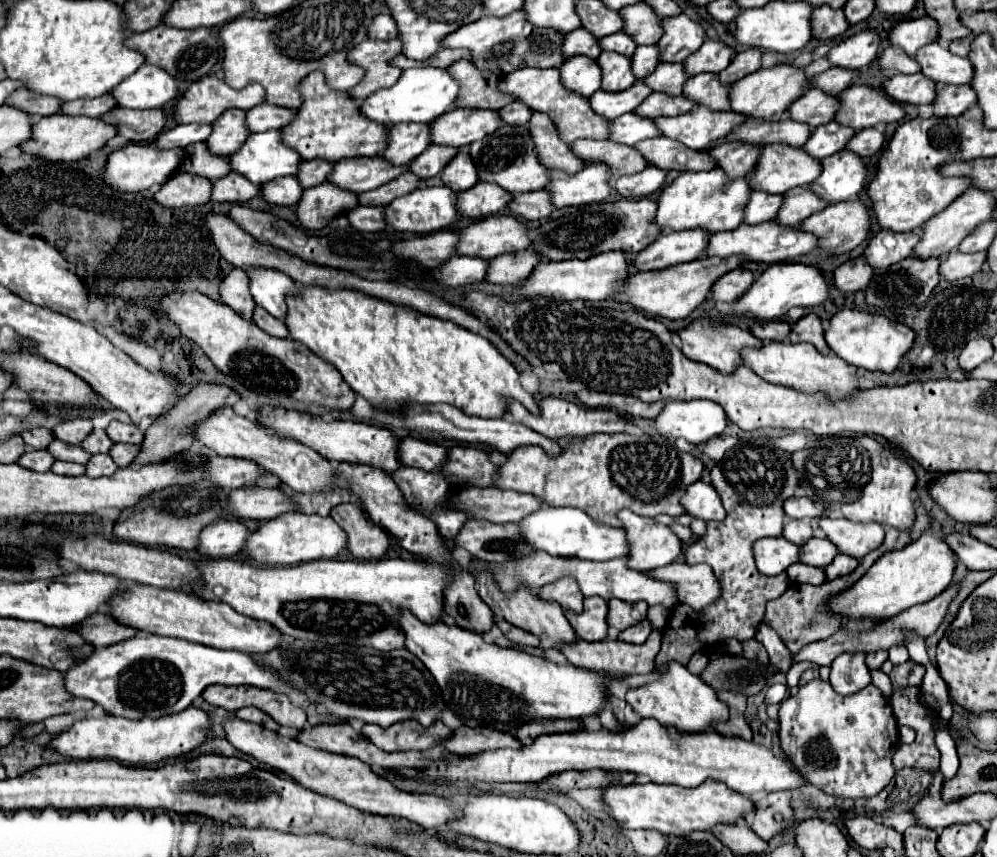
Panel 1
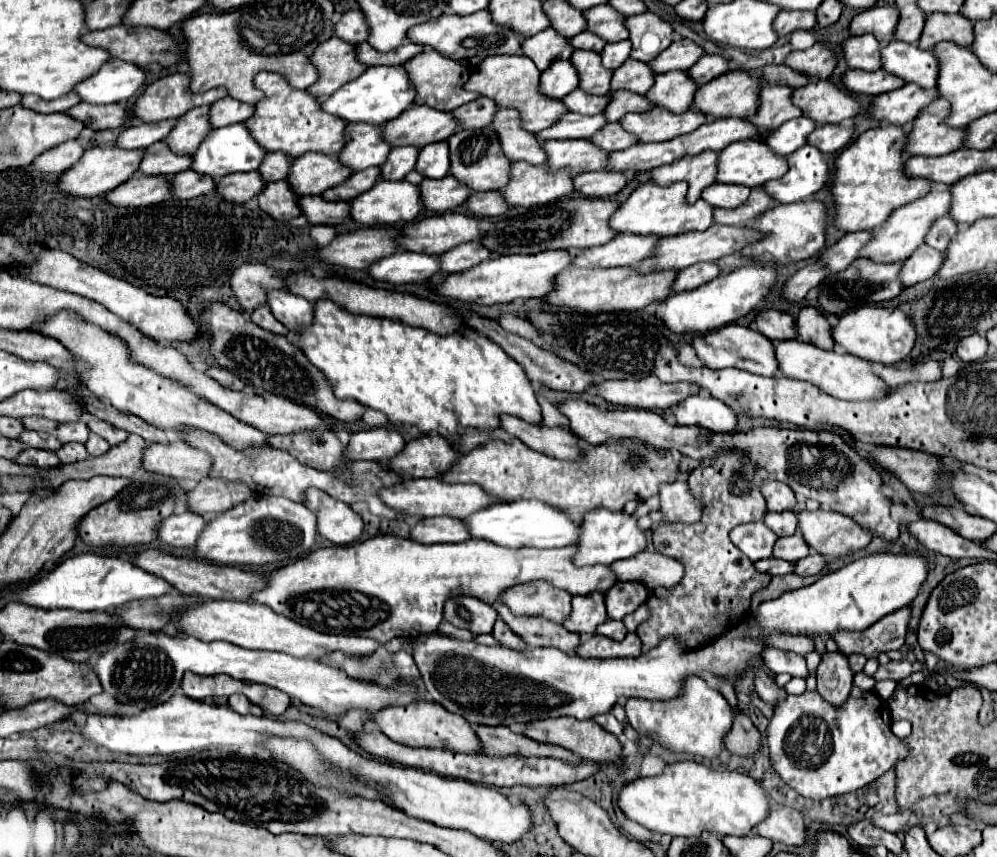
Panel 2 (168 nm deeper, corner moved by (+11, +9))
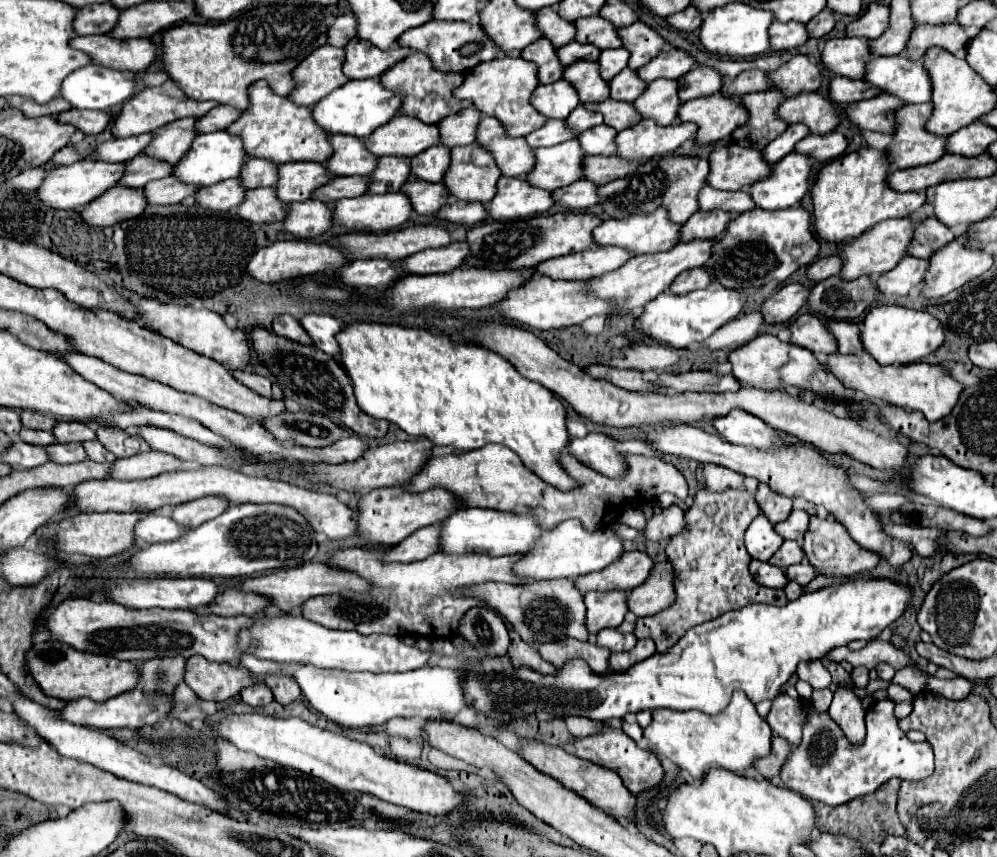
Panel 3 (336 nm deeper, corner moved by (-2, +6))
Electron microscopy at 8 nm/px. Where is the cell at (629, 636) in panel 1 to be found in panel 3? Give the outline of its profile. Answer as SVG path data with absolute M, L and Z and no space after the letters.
M612 628L598 632L596 636L596 644L602 648L608 648L610 652L624 652L624 650L632 650L632 646L638 642L638 638L634 634L620 634Z

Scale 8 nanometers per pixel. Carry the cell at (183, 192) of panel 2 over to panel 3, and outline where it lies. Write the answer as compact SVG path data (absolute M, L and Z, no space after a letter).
M174 176L152 180L144 186L144 196L150 206L162 206L162 204L176 204L184 198L192 196L196 192L196 186L184 184L180 180L174 180Z

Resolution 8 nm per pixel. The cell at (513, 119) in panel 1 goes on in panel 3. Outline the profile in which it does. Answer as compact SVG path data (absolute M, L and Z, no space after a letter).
M464 108L460 114L452 114L440 120L436 126L440 128L440 144L454 148L472 144L476 138L480 112L476 108Z

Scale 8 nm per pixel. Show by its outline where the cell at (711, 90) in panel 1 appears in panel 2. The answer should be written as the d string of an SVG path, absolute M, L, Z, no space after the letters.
M669 71L655 77L655 85L647 93L649 101L657 107L665 107L673 113L685 113L691 109L699 85L691 81L687 71Z

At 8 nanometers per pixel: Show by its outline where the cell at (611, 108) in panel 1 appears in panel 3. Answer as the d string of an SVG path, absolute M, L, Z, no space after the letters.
M580 104L580 106L578 106L576 110L572 110L572 114L566 118L566 124L568 124L568 128L572 128L572 132L576 132L576 136L578 136L578 134L582 134L584 130L602 124L602 116L600 116L598 112L586 110L586 108Z

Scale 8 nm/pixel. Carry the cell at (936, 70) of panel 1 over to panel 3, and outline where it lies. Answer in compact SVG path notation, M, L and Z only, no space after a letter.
M872 56L864 78L884 94L896 96L906 104L930 102L932 84L922 64L908 60L906 56Z

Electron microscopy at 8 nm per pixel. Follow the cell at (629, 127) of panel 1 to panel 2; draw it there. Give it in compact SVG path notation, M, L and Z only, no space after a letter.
M567 113L565 117L561 117L561 121L557 121L553 127L543 129L537 137L541 141L547 139L561 139L561 137L569 137L569 139L589 139L593 137L599 129L603 129L605 125L609 125L607 117L603 113L587 117L581 113Z

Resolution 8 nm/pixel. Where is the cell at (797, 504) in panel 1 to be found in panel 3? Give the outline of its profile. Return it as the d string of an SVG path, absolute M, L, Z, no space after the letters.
M760 484L756 490L756 502L760 506L760 512L772 522L778 524L782 520L788 518L788 514L792 512L792 500L786 496L780 496L776 492L772 492L766 484Z

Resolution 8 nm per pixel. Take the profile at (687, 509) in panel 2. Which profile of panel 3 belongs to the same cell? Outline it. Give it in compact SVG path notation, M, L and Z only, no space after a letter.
M670 506L664 508L660 514L654 514L644 528L644 536L650 542L660 542L660 540L668 540L676 534L680 534L686 528L684 522L684 512L678 506Z

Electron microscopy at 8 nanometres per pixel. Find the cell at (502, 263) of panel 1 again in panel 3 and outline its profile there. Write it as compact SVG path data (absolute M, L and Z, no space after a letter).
M452 242L444 248L430 248L418 252L416 256L406 256L400 262L400 268L406 274L440 274L450 272L462 264L462 260L470 254L466 242Z

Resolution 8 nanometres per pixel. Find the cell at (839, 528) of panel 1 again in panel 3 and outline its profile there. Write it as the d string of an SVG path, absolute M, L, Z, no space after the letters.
M812 516L810 518L810 526L808 526L808 532L804 534L804 542L802 542L802 550L808 558L808 562L818 570L818 574L824 574L824 576L836 576L836 578L852 578L856 574L862 574L866 570L872 570L876 568L880 556L860 548L860 544L856 544L846 528L836 522L836 520L830 520L830 518L818 518L818 516Z

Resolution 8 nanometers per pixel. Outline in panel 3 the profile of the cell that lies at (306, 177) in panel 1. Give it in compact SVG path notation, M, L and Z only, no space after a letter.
M248 158L244 164L244 172L240 172L240 180L244 180L244 188L260 188L260 186L274 186L278 180L276 164L262 160L262 158Z

